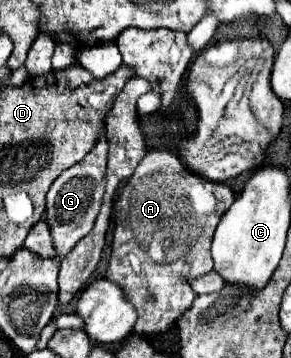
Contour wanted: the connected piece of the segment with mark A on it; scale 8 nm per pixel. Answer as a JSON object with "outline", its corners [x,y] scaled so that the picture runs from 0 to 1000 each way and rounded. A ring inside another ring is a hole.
{"outline":[[[581,416],[505,422],[478,450],[457,494],[430,511],[409,550],[388,567],[388,701],[361,757],[361,779],[409,791],[436,841],[471,863],[471,902],[457,913],[478,936],[553,936],[581,925],[608,891],[649,869],[677,818],[656,807],[656,779],[711,768],[732,757],[725,723],[725,668],[759,601],[794,578],[808,550],[773,511],[698,500],[656,483],[608,427]],[[505,824],[526,824],[526,841],[505,841]]]}

